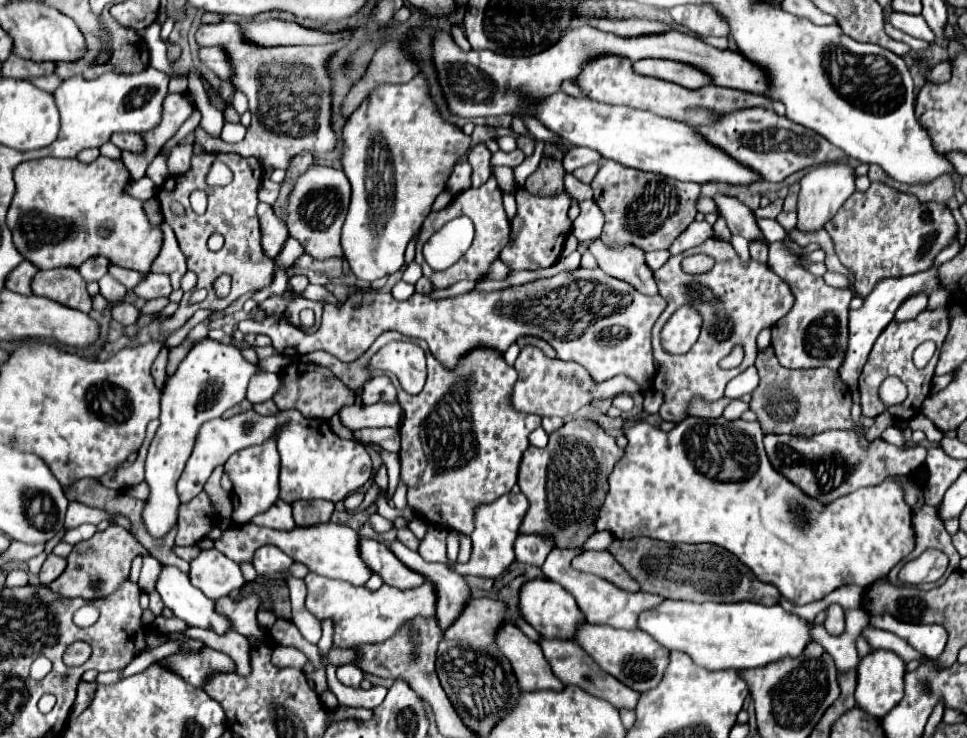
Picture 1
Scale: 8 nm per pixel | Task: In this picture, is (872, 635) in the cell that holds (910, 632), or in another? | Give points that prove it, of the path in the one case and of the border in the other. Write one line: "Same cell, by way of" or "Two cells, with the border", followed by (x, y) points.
Two cells, with the border (869, 625), (874, 626), (876, 629), (896, 634), (899, 638), (907, 641), (917, 652), (920, 652), (921, 658)

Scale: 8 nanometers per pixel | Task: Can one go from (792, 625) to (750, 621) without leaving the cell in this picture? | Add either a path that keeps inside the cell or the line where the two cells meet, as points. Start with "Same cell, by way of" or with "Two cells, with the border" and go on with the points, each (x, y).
Same cell, by way of (771, 625)

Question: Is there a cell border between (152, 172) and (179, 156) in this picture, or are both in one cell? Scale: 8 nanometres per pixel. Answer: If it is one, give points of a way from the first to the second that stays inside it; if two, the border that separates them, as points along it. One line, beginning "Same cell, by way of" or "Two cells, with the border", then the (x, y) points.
Two cells, with the border (167, 153), (166, 163), (170, 175)

